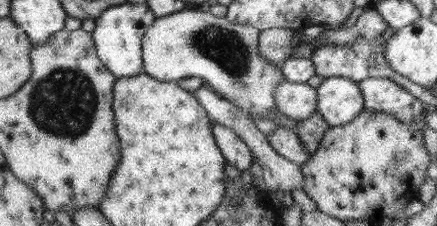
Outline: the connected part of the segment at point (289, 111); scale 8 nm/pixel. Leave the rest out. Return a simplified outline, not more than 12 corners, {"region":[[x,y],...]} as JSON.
{"region":[[284,80],[274,91],[280,113],[295,120],[316,113],[316,88]]}

